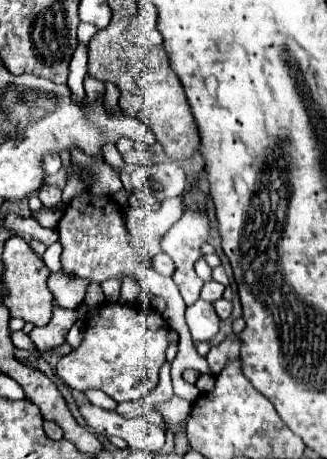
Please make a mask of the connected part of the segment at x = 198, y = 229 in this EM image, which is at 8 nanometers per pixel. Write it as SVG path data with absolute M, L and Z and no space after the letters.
M205 175L197 177L189 189L183 193L183 203L185 203L185 211L181 215L181 219L165 233L165 237L161 239L161 249L163 253L167 253L173 263L175 263L175 273L173 273L173 281L179 287L179 293L183 297L183 301L187 305L193 305L199 299L199 291L203 287L203 281L197 277L195 273L195 261L203 257L201 253L201 245L209 239L209 227L211 227L211 217L215 211L213 199L209 195L209 185Z

